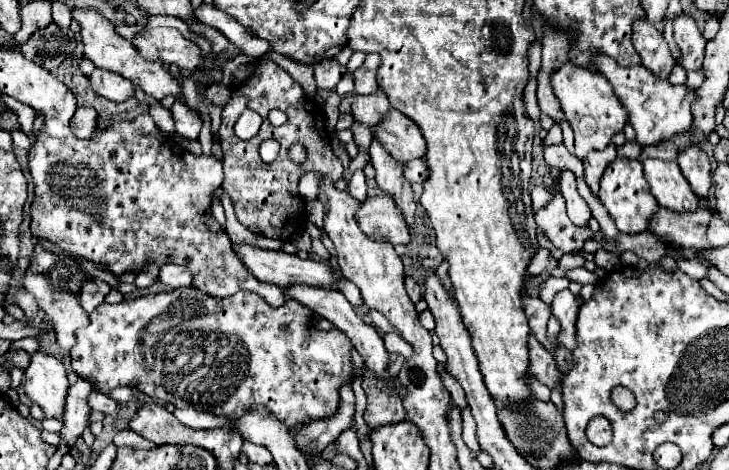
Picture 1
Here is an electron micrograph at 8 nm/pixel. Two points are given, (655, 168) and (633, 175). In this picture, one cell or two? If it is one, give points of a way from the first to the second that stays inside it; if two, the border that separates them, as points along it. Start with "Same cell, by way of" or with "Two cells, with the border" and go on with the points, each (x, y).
Two cells, with the border (642, 162), (644, 176), (647, 180), (647, 183), (649, 183), (650, 192), (653, 194), (653, 197), (655, 197), (657, 203), (660, 206)

